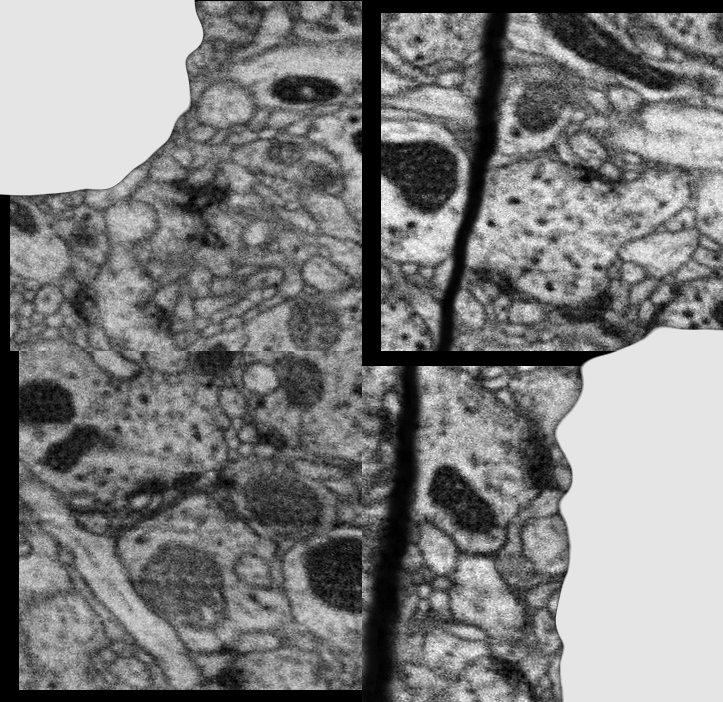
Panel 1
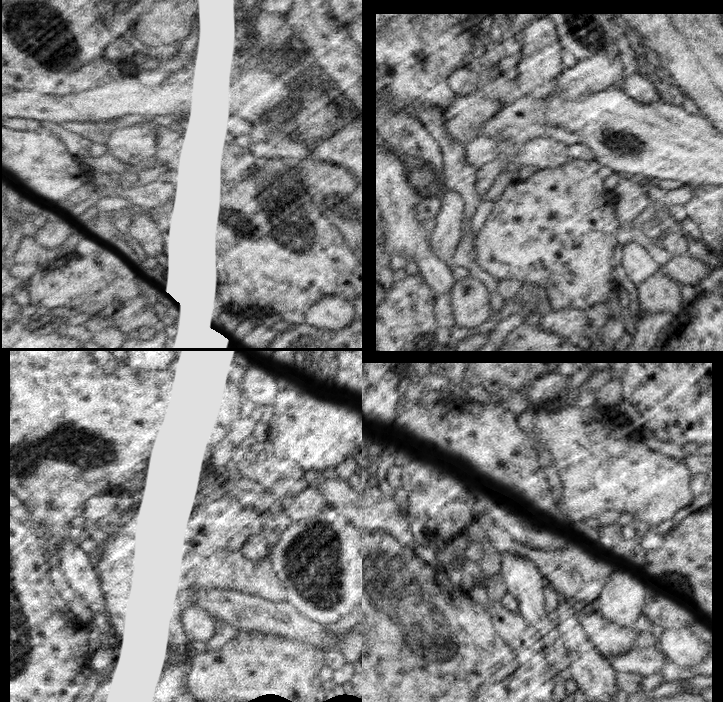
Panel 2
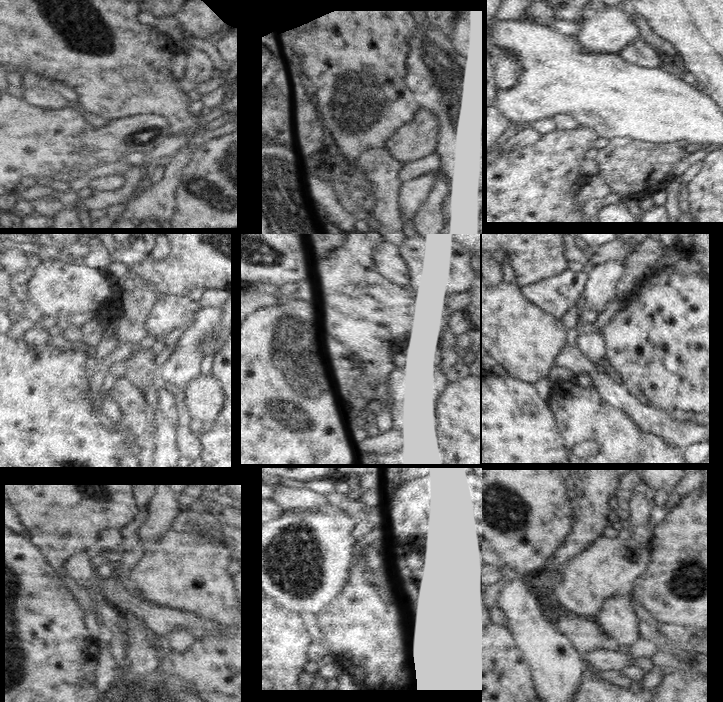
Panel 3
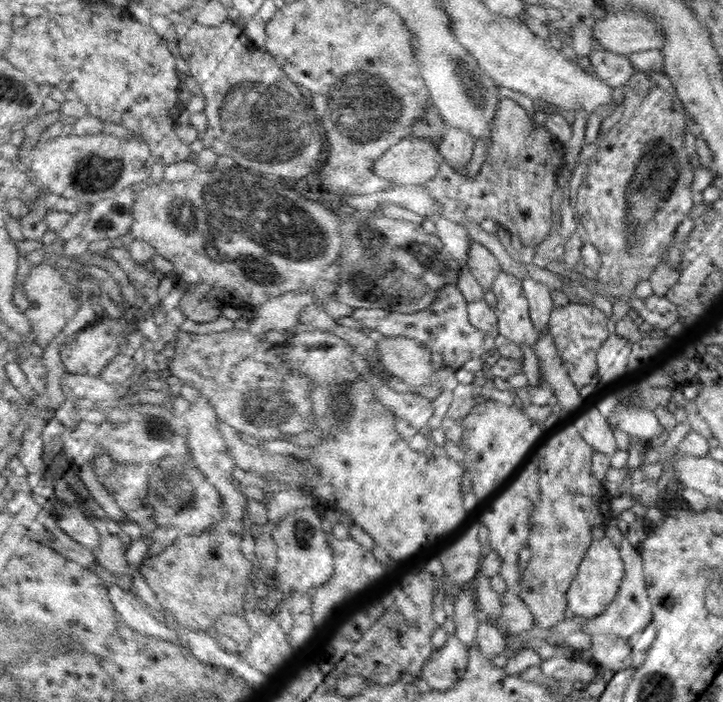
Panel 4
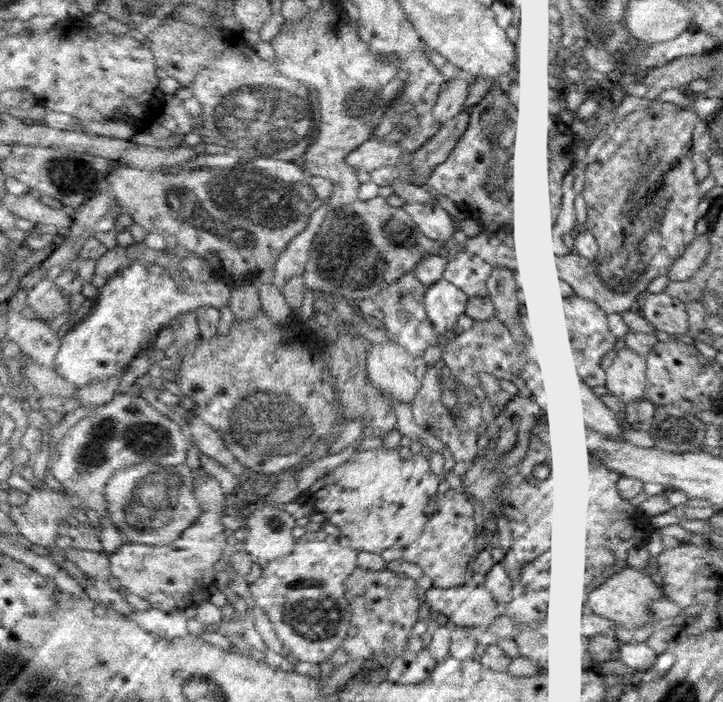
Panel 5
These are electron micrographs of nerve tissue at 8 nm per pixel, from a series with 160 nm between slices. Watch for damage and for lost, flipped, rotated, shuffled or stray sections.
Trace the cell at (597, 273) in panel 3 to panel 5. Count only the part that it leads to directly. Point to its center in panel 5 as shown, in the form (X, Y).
(627, 380)

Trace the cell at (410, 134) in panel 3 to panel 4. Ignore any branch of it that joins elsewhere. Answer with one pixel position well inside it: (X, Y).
(417, 160)

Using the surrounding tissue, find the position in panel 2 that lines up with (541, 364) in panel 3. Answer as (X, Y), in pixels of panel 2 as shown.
(526, 398)

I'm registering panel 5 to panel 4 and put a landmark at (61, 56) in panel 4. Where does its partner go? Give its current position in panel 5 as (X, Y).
(25, 66)

